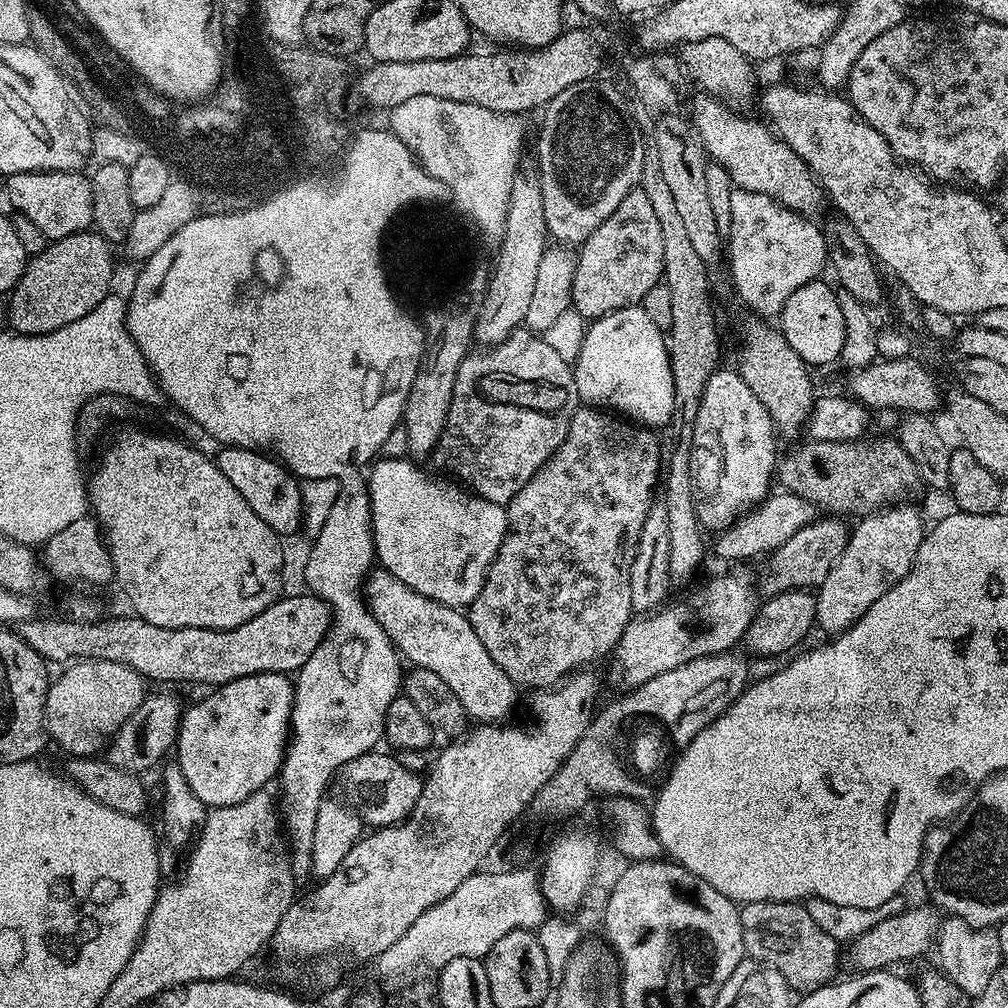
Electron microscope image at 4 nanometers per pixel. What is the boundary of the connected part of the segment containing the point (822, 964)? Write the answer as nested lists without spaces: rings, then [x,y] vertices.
[[[791,900],[750,902],[740,908],[740,921],[745,953],[778,970],[793,993],[807,994],[833,983],[832,975],[842,964],[841,945],[814,923],[803,903]]]

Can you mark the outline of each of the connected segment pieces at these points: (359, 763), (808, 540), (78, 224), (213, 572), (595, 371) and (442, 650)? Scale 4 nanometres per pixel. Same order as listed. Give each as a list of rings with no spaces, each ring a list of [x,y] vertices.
[[[373,750],[354,758],[344,765],[342,776],[352,784],[364,784],[360,796],[364,799],[362,819],[365,825],[373,829],[390,828],[399,824],[414,810],[418,798],[424,789],[424,782],[419,772],[411,772],[399,764],[395,755],[387,756],[381,750]]]
[[[817,518],[811,524],[802,526],[790,542],[786,542],[777,552],[771,553],[767,559],[768,569],[764,577],[759,577],[758,588],[765,597],[777,596],[780,592],[789,592],[791,588],[816,590],[830,574],[830,570],[838,562],[848,545],[850,535],[849,525],[844,525],[840,518]]]
[[[83,171],[79,172],[19,172],[13,176],[7,177],[8,183],[8,200],[16,207],[15,211],[21,216],[30,218],[30,222],[34,222],[34,226],[38,226],[38,230],[42,230],[42,234],[48,236],[49,241],[61,240],[75,232],[83,232],[93,227],[92,211],[94,210],[94,194],[92,193],[92,181]]]
[[[132,428],[129,432],[120,432],[112,440],[112,445],[104,452],[104,457],[96,464],[92,476],[87,477],[88,502],[95,519],[98,521],[105,541],[108,545],[108,553],[112,556],[114,570],[116,571],[115,583],[120,584],[124,596],[128,599],[131,611],[140,619],[150,622],[154,626],[166,626],[167,628],[233,628],[242,626],[242,622],[250,622],[262,610],[280,599],[284,584],[284,543],[285,541],[254,510],[246,503],[246,498],[234,490],[234,486],[218,470],[215,459],[211,455],[199,452],[191,448],[189,441],[184,438],[175,440],[172,436],[151,436],[148,432],[139,432]]]
[[[640,306],[614,310],[587,327],[580,353],[574,359],[581,401],[597,410],[611,410],[645,428],[660,430],[663,424],[665,427],[674,410],[674,378],[662,329],[650,322]]]
[[[382,566],[368,573],[362,591],[368,601],[368,609],[374,614],[378,626],[386,630],[386,634],[396,645],[399,655],[409,665],[438,674],[438,678],[442,678],[442,682],[446,682],[446,686],[450,686],[450,690],[458,694],[458,702],[462,702],[464,711],[473,721],[480,724],[499,724],[511,717],[508,715],[516,708],[518,686],[505,674],[502,666],[498,666],[498,662],[490,658],[490,650],[482,646],[482,638],[474,634],[474,626],[461,609],[451,608],[442,602],[434,602],[434,598],[426,598],[426,594],[418,594],[418,590],[410,590],[406,582],[394,578],[394,574],[390,574]]]

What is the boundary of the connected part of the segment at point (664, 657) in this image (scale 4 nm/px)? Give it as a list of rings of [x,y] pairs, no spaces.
[[[747,567],[737,568],[740,568],[737,572],[728,572],[725,576],[706,581],[693,594],[692,616],[688,616],[686,605],[669,603],[651,614],[629,620],[610,656],[613,682],[621,684],[621,689],[631,690],[699,656],[733,651],[743,641],[758,607],[754,576],[752,580],[751,574],[744,569]]]

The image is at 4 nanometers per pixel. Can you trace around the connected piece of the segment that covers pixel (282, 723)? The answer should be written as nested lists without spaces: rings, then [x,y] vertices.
[[[259,672],[246,678],[238,678],[234,682],[226,682],[213,687],[209,696],[204,696],[192,709],[185,711],[180,718],[180,733],[176,735],[176,746],[174,749],[175,763],[179,764],[182,774],[186,774],[186,782],[190,782],[190,790],[202,798],[202,802],[208,805],[209,809],[221,808],[222,806],[234,806],[250,794],[259,792],[269,787],[268,783],[277,779],[280,768],[284,764],[284,753],[288,750],[288,741],[290,739],[290,725],[292,722],[292,703],[296,693],[293,681],[282,672]]]

